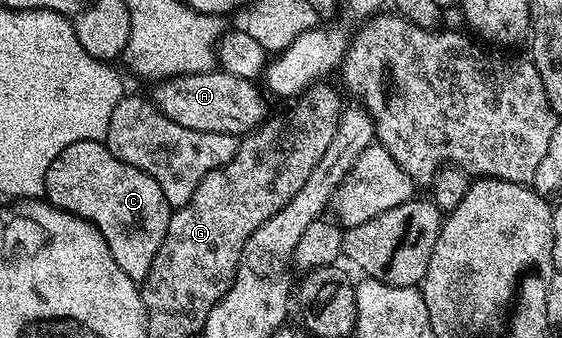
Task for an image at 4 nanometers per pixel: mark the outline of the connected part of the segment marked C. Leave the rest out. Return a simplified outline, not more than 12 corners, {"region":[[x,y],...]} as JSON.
{"region":[[101,140],[48,166],[45,199],[104,234],[145,280],[172,211],[160,182]]}

